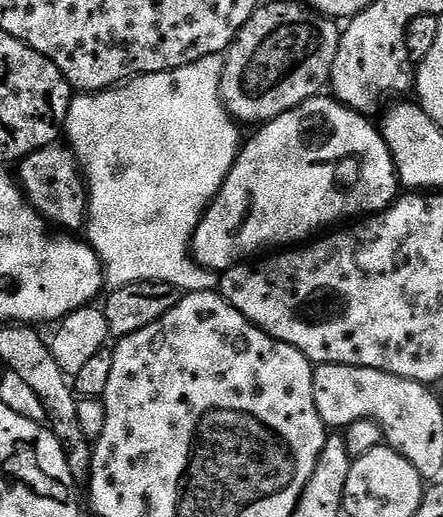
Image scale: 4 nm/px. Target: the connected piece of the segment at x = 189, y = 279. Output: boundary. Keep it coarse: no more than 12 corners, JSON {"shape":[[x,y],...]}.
{"shape":[[223,57],[72,96],[111,289],[188,293],[241,148]]}

